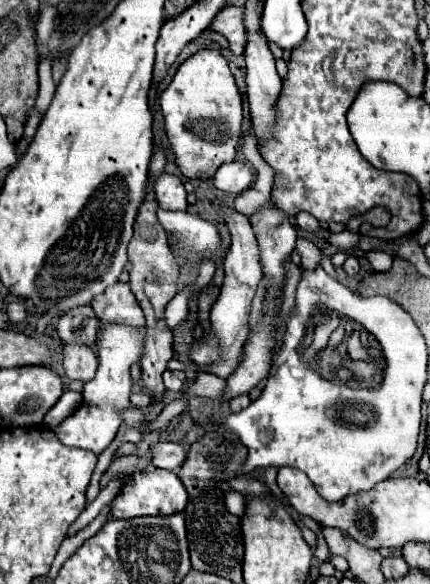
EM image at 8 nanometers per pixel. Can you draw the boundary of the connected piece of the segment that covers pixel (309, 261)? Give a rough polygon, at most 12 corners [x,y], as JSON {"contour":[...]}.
{"contour":[[298,238],[295,250],[302,269],[315,269],[322,252],[313,242]]}

